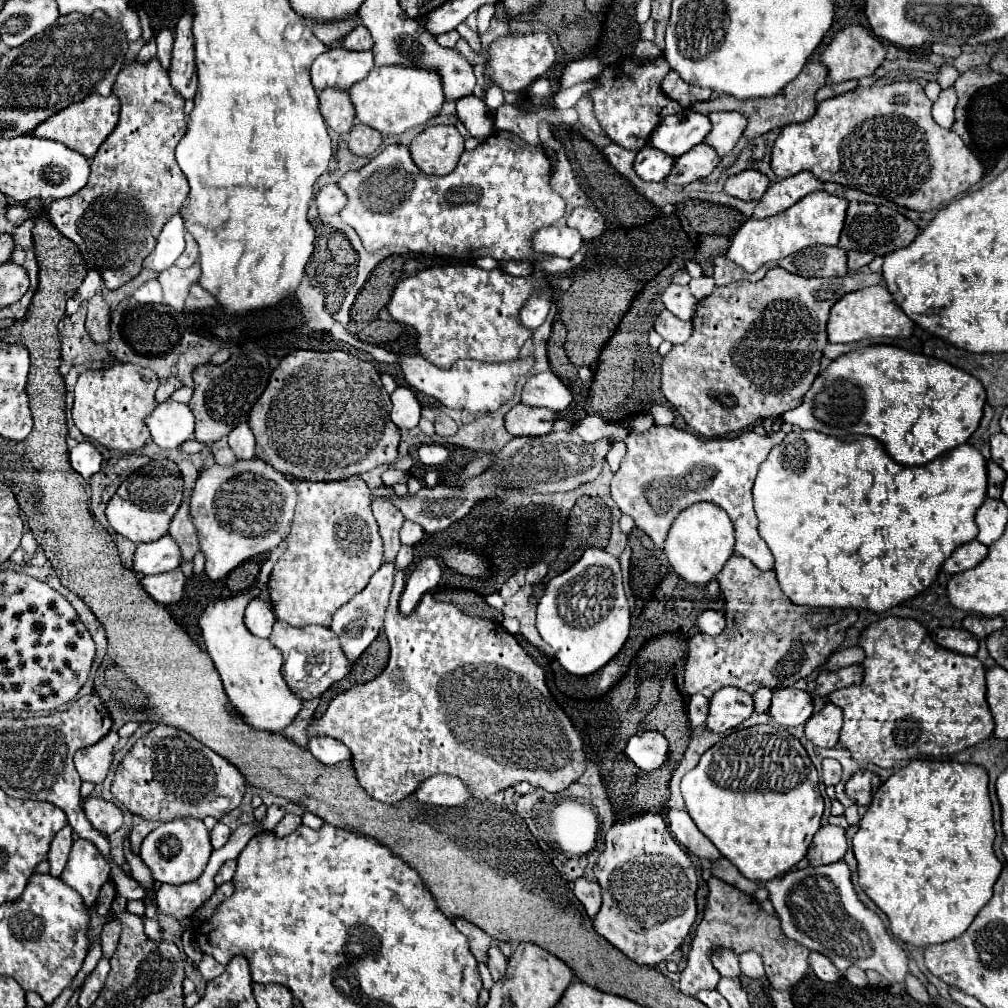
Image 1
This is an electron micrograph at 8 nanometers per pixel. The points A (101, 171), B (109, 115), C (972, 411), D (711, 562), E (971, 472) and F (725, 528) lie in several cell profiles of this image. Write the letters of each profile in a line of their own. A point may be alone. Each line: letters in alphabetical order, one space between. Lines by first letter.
A
B
C
D F
E

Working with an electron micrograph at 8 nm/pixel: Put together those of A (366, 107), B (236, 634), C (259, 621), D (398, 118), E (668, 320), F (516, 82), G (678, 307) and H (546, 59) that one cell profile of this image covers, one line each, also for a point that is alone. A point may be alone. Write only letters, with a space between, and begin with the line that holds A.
A D
B
C
E
F H
G

